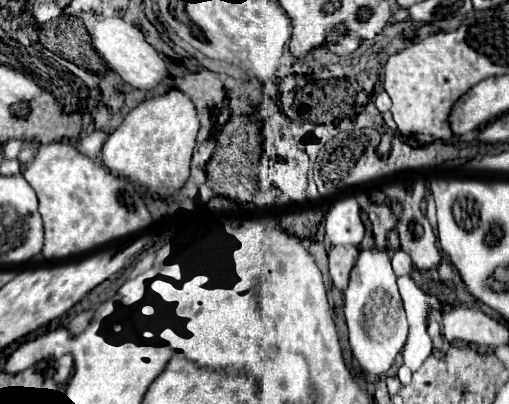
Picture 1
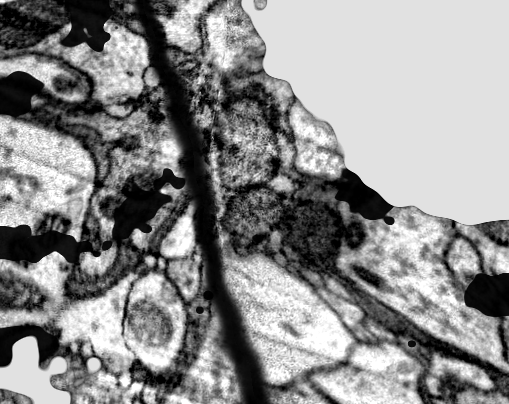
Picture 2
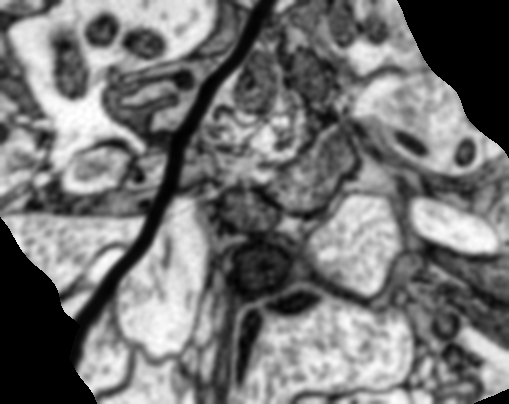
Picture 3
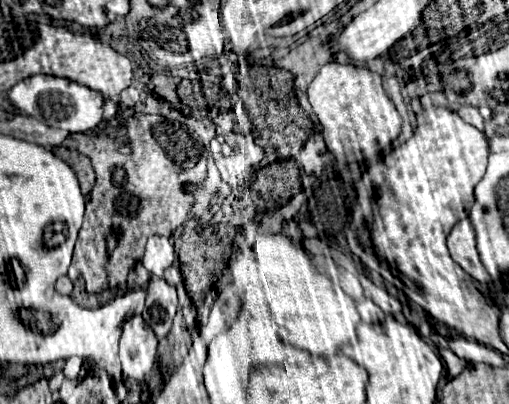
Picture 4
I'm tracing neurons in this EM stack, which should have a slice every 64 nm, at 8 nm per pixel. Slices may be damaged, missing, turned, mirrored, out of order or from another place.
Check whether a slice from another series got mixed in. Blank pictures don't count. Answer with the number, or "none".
none

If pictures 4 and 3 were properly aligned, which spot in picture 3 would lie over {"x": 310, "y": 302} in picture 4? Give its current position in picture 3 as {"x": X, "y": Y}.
{"x": 165, "y": 300}

